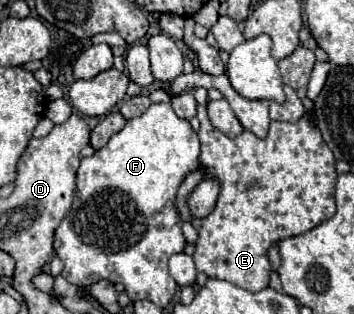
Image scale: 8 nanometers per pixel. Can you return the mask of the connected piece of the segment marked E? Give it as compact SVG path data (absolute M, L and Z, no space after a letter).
M198 104L198 120L200 120L198 138L200 138L200 146L202 146L200 162L208 174L212 174L220 180L220 196L216 202L216 210L210 216L196 220L188 212L186 196L200 182L202 174L191 172L178 188L176 208L180 212L180 218L190 222L198 232L196 252L194 252L196 268L200 272L204 272L208 278L228 280L234 286L240 286L240 288L250 290L250 292L258 292L258 290L266 288L268 280L270 280L270 262L268 262L266 250L276 240L308 232L314 226L318 226L320 222L324 222L336 214L334 184L336 184L338 174L334 170L334 154L326 146L326 142L320 138L320 130L314 128L306 116L294 124L272 122L266 138L258 138L248 130L244 130L240 136L234 136L234 138L222 134L220 130L216 130L210 124L204 104Z

